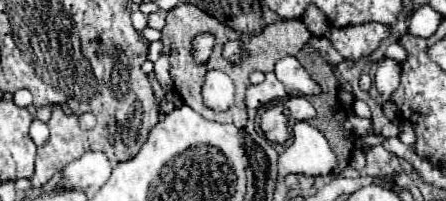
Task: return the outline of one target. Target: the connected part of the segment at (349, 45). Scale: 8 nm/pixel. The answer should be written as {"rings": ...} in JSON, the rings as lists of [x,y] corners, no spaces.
{"rings":[[[362,23],[344,29],[332,27],[326,33],[326,37],[332,41],[332,45],[340,51],[344,59],[360,59],[364,55],[370,55],[386,35],[388,27],[382,23]]]}

